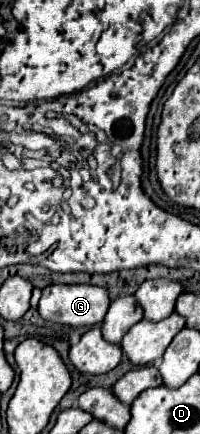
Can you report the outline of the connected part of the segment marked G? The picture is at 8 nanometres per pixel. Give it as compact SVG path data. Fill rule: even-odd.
M48 285L42 289L38 313L42 319L68 327L94 327L108 311L106 289L92 285Z

